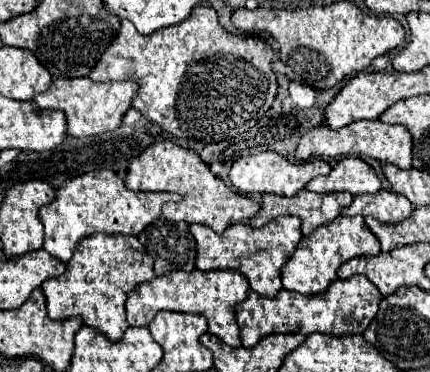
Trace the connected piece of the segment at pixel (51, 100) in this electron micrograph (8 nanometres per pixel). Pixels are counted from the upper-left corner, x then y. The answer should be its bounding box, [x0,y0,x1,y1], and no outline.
[35,77,139,137]

